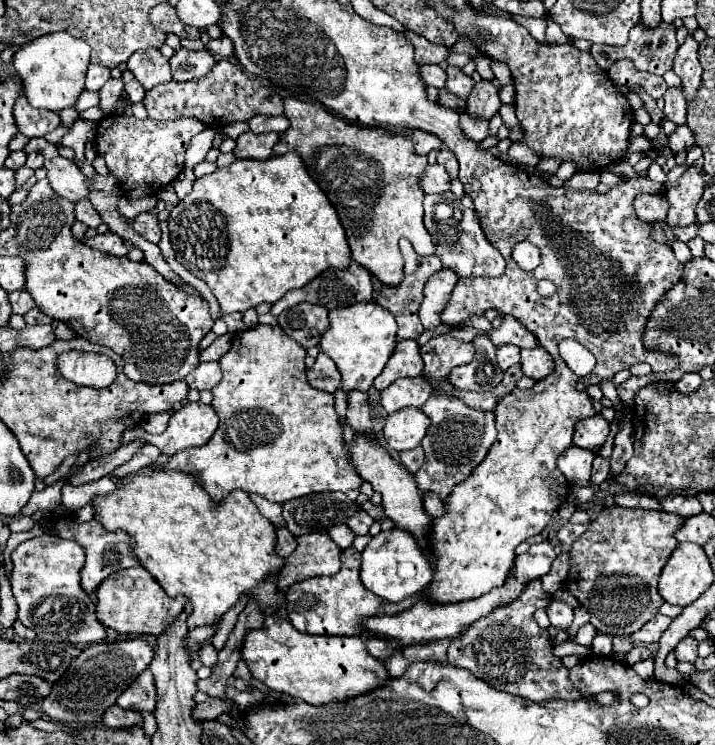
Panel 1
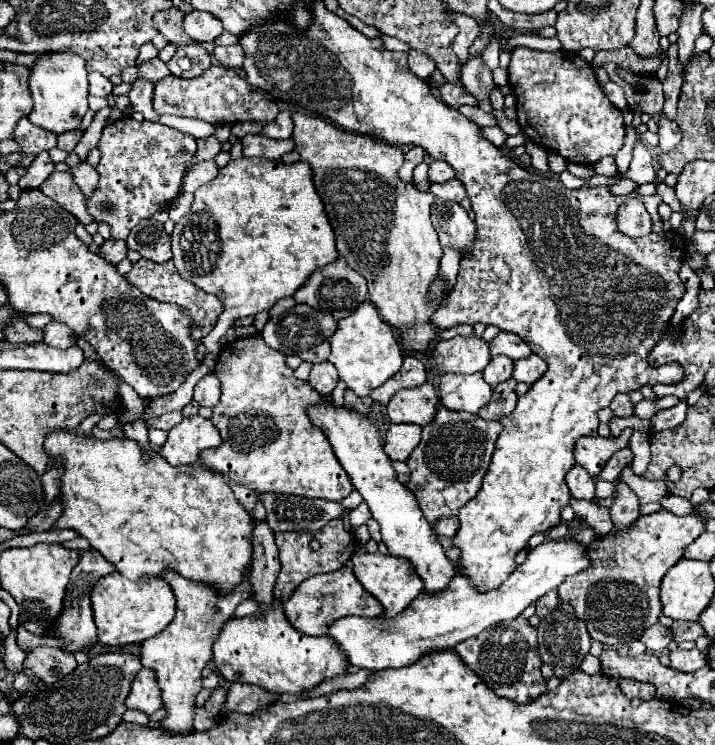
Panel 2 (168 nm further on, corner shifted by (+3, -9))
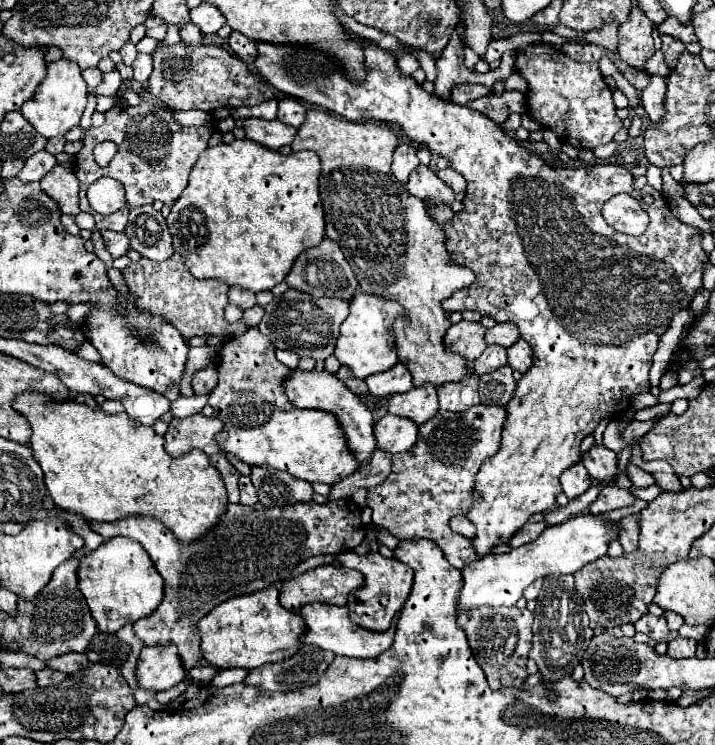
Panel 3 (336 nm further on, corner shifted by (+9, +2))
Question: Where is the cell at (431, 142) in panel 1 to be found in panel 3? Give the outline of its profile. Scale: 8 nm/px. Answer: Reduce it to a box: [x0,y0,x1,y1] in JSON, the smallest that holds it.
[392,145,420,183]

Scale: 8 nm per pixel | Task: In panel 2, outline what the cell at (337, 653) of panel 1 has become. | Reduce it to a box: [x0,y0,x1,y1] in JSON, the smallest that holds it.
[212,606,350,694]

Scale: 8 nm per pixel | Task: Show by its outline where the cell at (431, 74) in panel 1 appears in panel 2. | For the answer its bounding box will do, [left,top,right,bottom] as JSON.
[440,82,476,108]

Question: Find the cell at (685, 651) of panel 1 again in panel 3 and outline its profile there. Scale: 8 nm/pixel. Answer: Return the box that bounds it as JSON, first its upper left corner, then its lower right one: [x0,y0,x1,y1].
[666,637,696,659]

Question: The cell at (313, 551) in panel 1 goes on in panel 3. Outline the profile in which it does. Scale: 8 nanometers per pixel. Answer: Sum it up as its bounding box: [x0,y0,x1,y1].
[88,499,366,669]

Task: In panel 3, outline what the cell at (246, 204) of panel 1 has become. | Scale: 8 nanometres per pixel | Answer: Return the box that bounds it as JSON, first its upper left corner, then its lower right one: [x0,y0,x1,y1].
[166,139,324,293]

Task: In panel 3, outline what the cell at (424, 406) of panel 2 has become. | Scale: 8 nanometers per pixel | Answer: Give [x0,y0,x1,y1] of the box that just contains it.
[388,385,438,425]

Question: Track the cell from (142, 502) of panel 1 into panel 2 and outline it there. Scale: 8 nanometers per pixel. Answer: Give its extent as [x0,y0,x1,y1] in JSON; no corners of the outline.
[44,432,254,594]

